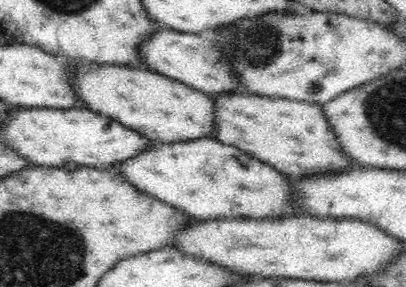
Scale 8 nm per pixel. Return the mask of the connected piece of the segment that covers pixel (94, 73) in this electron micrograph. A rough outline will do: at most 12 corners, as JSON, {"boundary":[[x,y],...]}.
{"boundary":[[124,65],[75,66],[82,108],[152,141],[212,137],[214,95]]}

